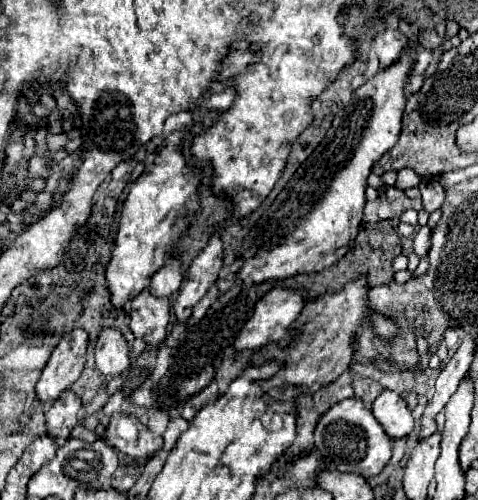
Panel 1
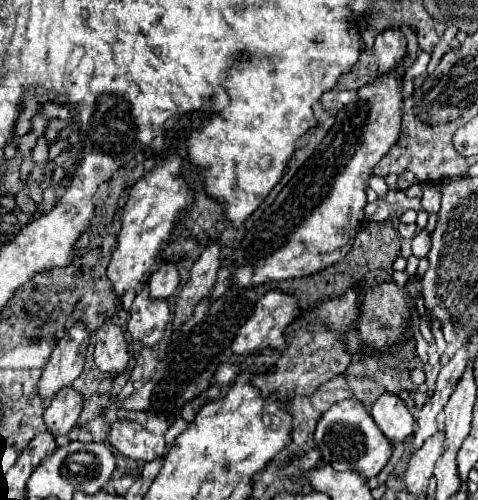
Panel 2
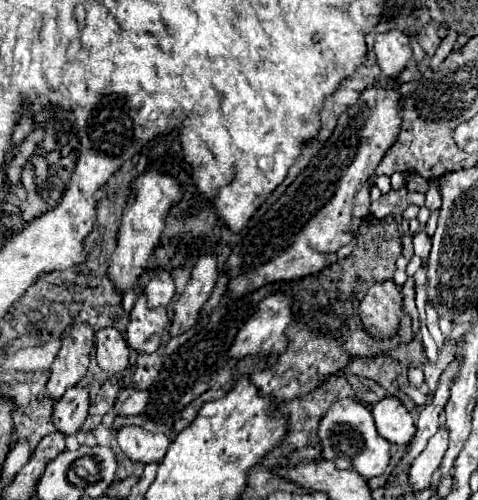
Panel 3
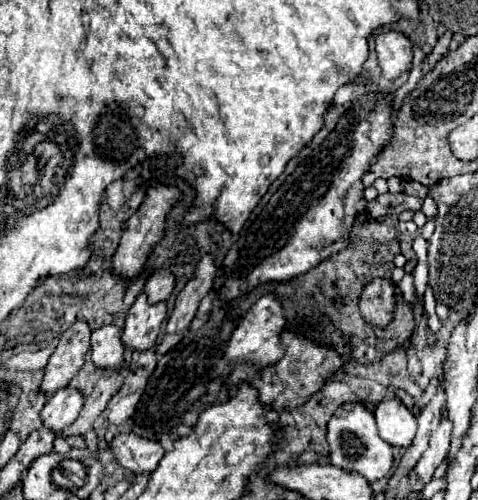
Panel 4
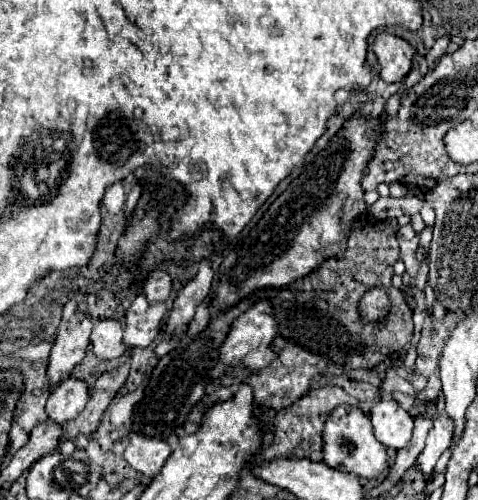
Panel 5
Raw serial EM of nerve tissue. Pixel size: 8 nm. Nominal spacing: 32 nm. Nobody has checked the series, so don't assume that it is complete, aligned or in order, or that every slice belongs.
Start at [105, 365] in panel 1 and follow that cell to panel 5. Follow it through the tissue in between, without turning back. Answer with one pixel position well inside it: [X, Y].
[107, 342]

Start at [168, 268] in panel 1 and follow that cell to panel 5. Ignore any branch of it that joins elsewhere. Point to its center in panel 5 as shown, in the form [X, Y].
[156, 288]

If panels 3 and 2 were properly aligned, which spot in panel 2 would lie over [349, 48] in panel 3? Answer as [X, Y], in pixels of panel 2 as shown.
[349, 48]

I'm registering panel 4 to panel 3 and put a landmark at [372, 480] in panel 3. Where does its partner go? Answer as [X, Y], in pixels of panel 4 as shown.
[376, 483]

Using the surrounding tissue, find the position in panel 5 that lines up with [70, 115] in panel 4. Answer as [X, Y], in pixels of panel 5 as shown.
[69, 114]

